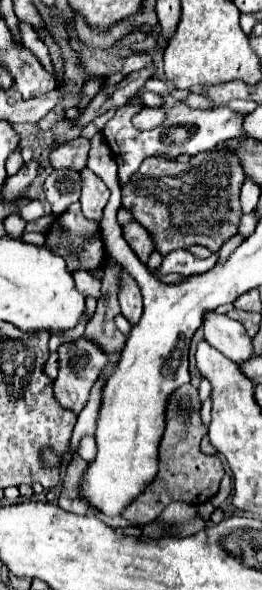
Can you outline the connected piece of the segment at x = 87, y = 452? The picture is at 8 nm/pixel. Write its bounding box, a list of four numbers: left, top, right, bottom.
[78,436,94,460]

